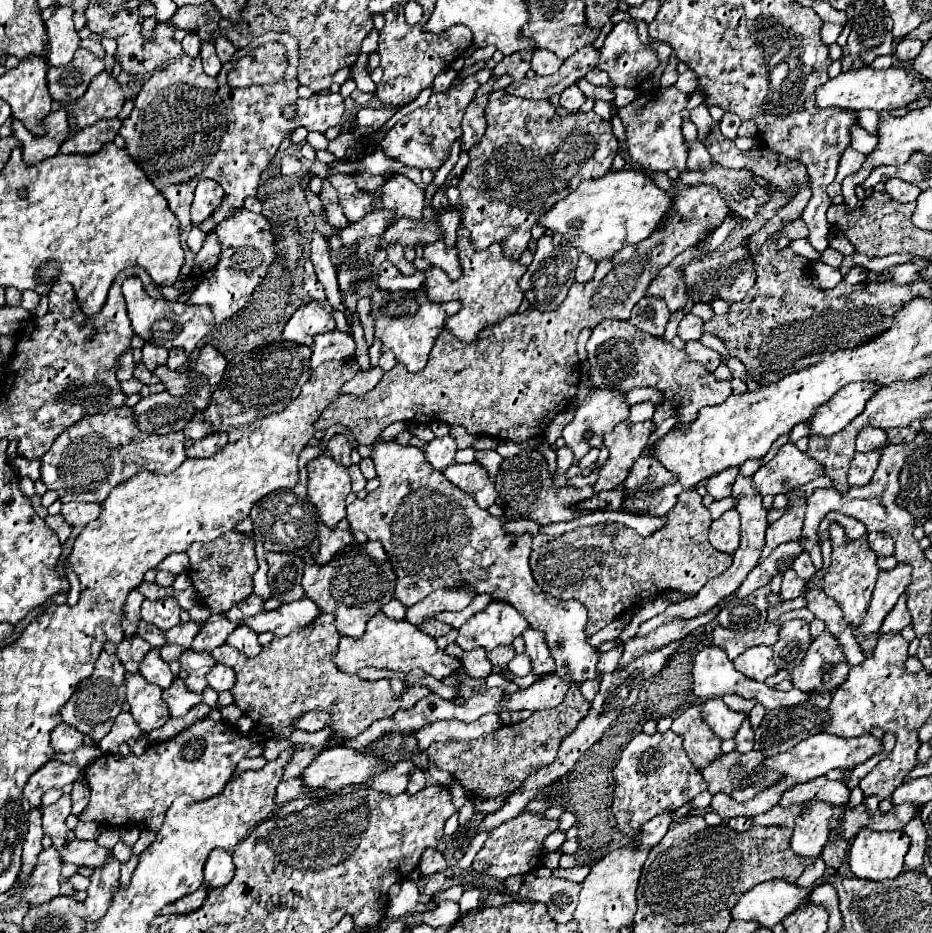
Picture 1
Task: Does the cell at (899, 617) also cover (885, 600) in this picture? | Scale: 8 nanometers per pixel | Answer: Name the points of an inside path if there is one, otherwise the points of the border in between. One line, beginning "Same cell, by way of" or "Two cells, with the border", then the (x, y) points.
Two cells, with the border (879, 633), (886, 615), (896, 606), (898, 599), (907, 592)

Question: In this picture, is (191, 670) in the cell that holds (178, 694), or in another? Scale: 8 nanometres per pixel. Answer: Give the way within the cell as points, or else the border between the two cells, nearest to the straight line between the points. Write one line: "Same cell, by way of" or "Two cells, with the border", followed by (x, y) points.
Two cells, with the border (179, 678), (184, 680), (185, 686), (188, 687), (190, 691), (193, 691), (194, 693), (202, 692)

